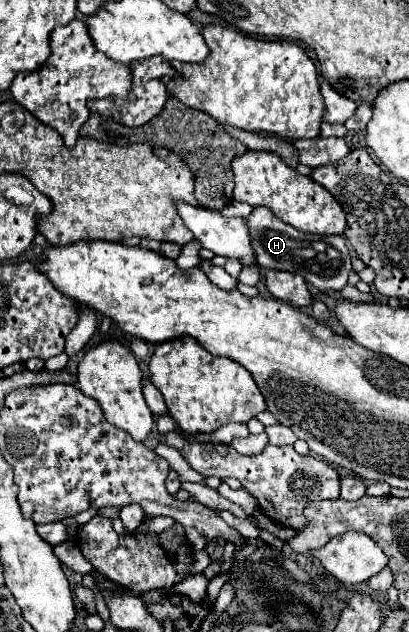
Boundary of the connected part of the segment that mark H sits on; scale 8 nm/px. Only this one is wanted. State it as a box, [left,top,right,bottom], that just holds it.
[246,207,352,291]

